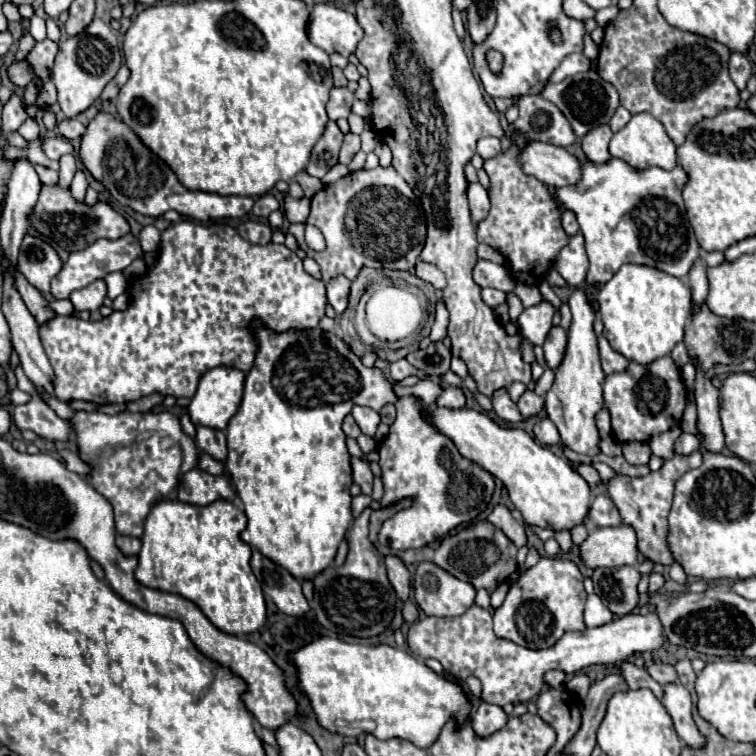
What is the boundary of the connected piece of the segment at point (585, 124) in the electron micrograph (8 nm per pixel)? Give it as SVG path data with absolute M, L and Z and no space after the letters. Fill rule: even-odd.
M586 71L586 73L578 73L574 77L566 77L560 83L548 83L544 87L544 91L540 93L544 99L552 101L562 113L564 117L570 121L572 131L576 137L584 137L588 131L592 131L598 125L606 125L612 117L612 113L618 109L620 101L618 101L618 93L616 87L608 81L604 81L596 71Z

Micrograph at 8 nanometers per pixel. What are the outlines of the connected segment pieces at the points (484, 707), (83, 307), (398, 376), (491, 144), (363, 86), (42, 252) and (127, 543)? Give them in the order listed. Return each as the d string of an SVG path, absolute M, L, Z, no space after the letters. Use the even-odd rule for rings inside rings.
M480 703L478 711L472 717L472 729L476 733L476 737L488 737L492 733L496 733L498 729L502 729L508 721L508 715L502 711L502 707L498 705L490 705L490 703Z
M98 279L92 285L74 291L70 295L70 301L76 311L96 311L102 307L104 297L106 297L106 283L102 279Z
M400 359L396 363L390 363L390 377L394 381L402 381L402 379L406 379L410 375L416 375L416 367L410 365L406 359Z
M482 137L482 139L478 141L478 147L476 147L476 153L478 153L482 159L492 159L492 157L496 157L500 151L502 151L500 139L496 139L496 137Z
M361 77L358 81L358 89L356 90L354 96L355 99L370 101L371 97L371 86L367 77Z
M24 237L18 257L18 267L22 275L28 279L32 287L36 287L42 295L48 297L50 281L60 271L62 261L58 253L40 237Z
M118 535L116 537L116 545L118 549L126 555L126 557L132 557L132 555L138 555L140 553L140 539L136 537L126 537L126 535Z

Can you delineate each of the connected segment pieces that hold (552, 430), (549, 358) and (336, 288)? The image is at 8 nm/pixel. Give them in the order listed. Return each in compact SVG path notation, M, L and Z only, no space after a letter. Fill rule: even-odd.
M544 417L544 419L540 419L540 421L536 423L534 435L536 435L536 439L538 439L542 445L558 445L558 443L560 443L558 429L556 429L556 425L554 425L548 417Z
M554 327L546 341L544 341L544 357L550 369L556 369L560 365L560 361L564 359L564 349L566 349L566 331L562 327Z
M342 275L326 283L326 301L334 307L338 315L342 315L344 309L348 307L348 293L350 293L350 281Z

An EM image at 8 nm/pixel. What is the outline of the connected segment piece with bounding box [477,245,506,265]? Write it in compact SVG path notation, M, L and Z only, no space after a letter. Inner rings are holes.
M480 245L480 247L477 247L477 256L480 257L480 259L506 265L505 257L498 253L498 251L494 251L492 247L488 247L488 245Z

